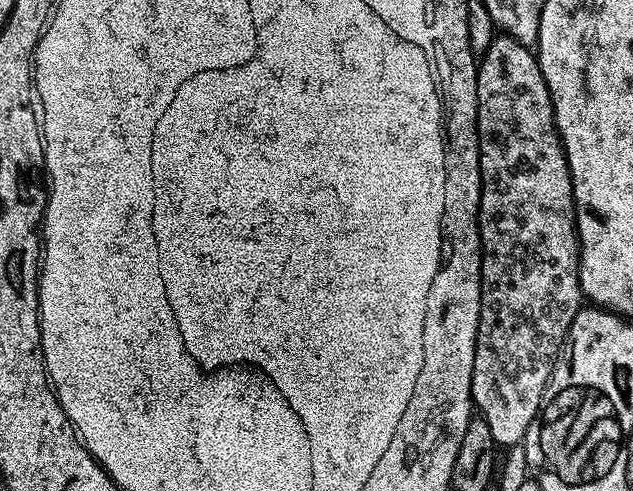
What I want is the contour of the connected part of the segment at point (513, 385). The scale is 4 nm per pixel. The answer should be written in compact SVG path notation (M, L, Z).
M495 36L486 54L478 62L478 151L480 152L480 176L482 177L482 195L478 205L478 231L482 241L482 299L480 300L480 320L474 349L474 367L470 397L477 413L492 428L492 440L499 447L507 448L521 443L526 436L526 429L538 414L542 406L542 397L550 382L550 373L558 361L566 344L566 335L570 333L572 320L579 312L583 301L582 285L578 283L578 224L574 221L574 193L566 153L558 137L554 123L554 102L550 99L548 84L538 67L535 51L522 46L509 36Z

